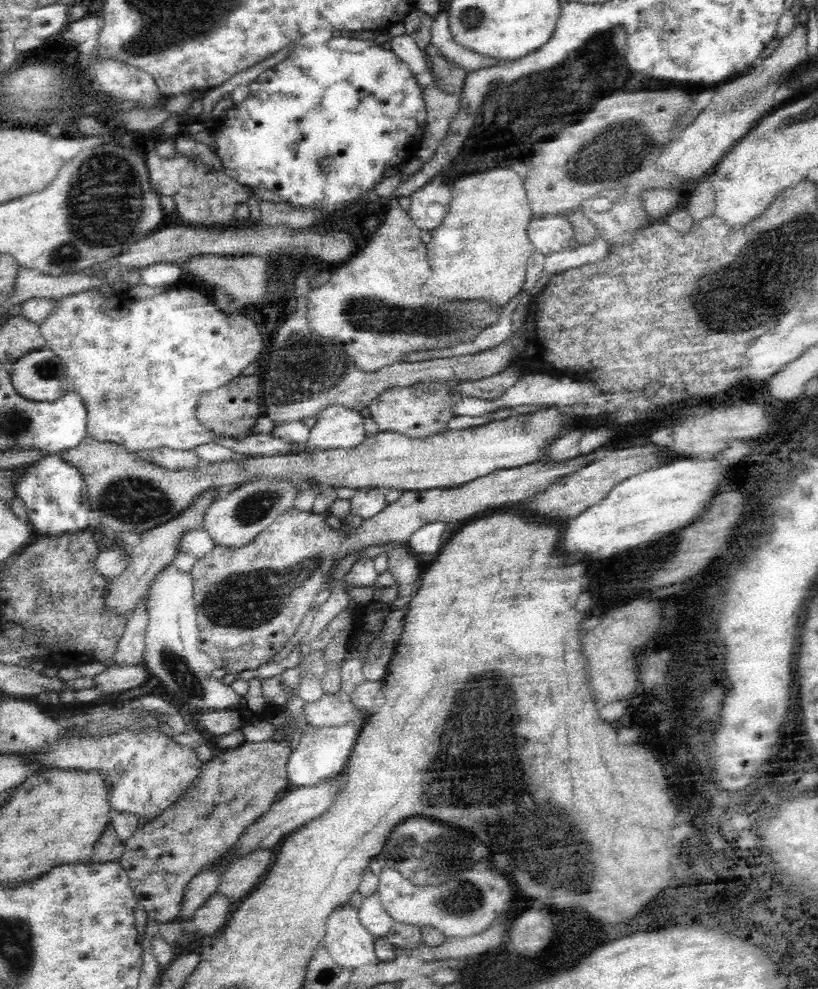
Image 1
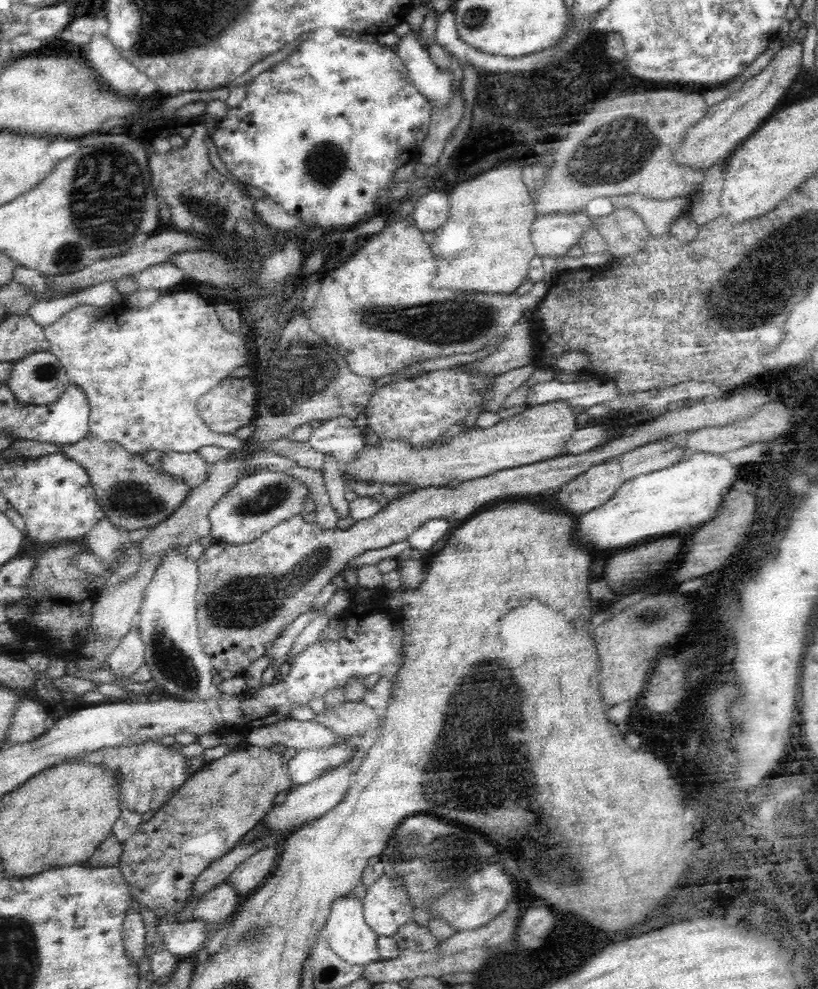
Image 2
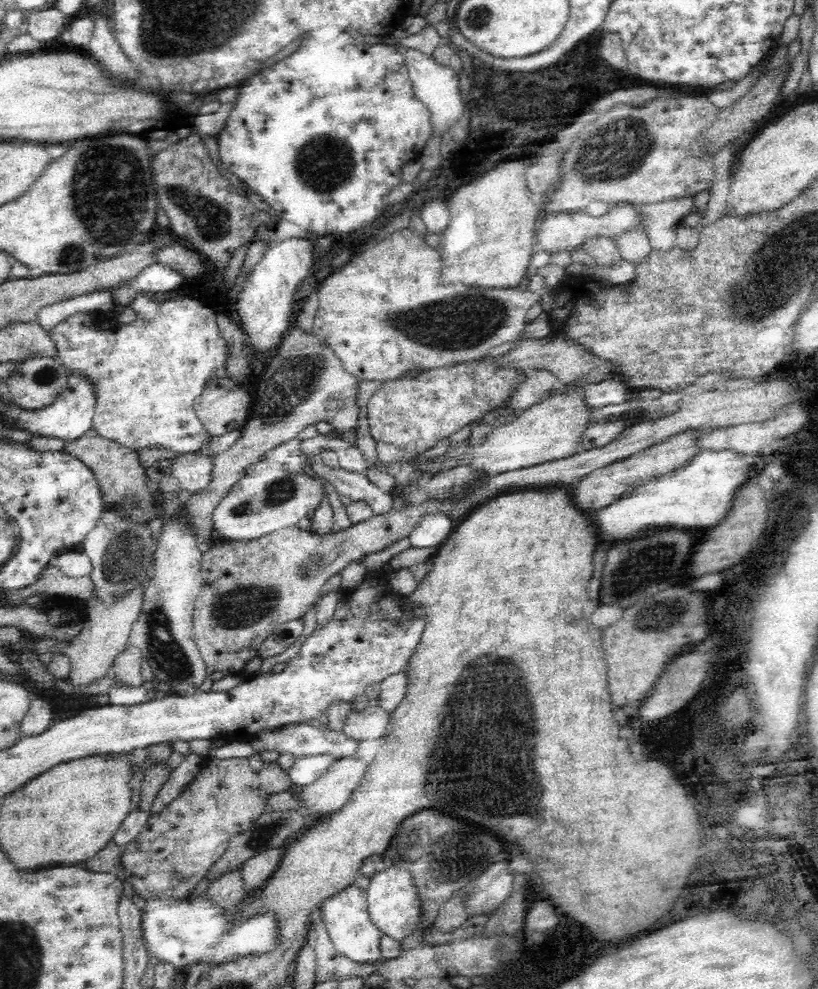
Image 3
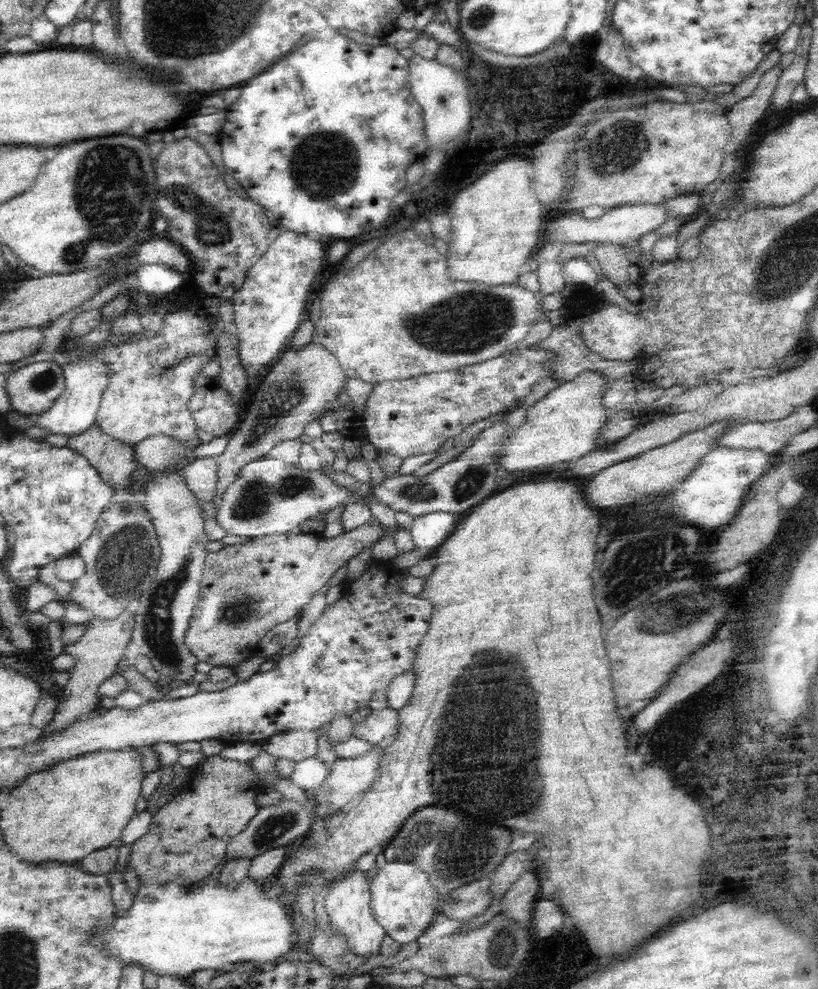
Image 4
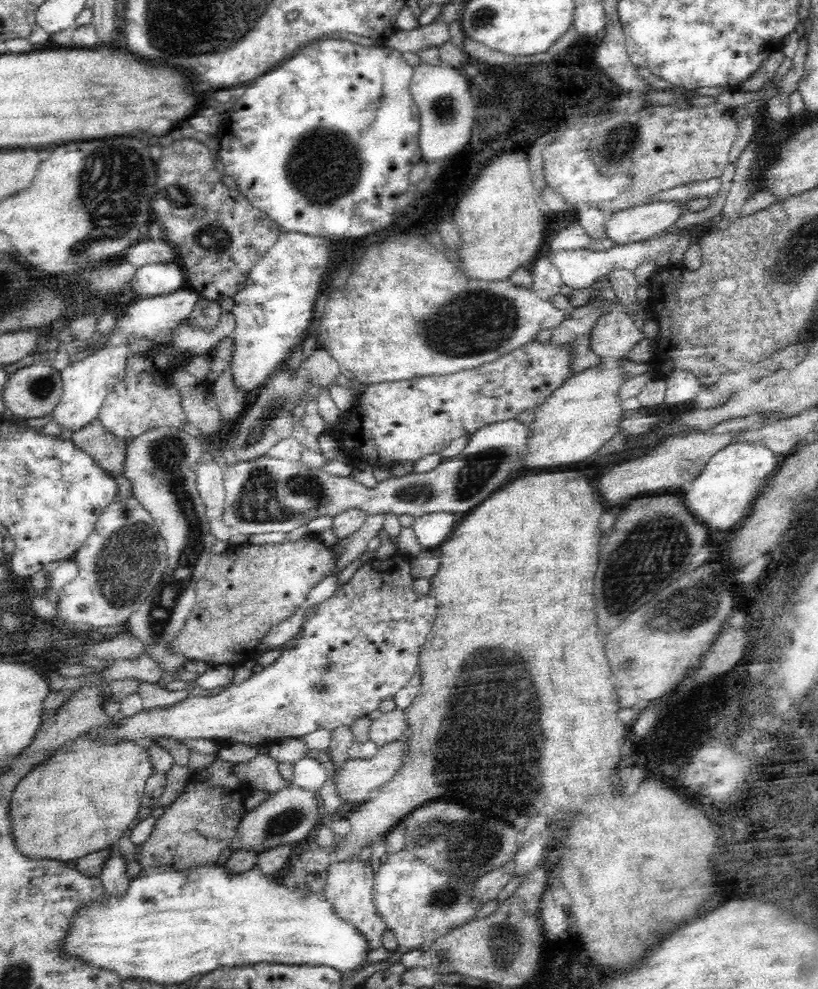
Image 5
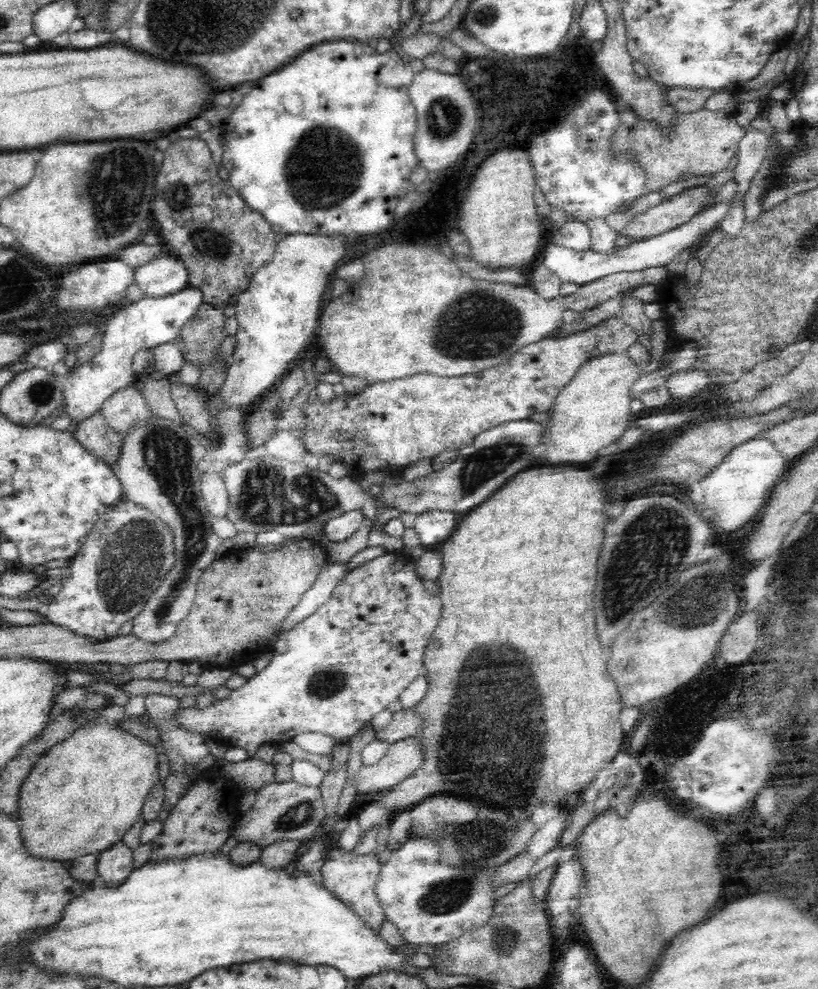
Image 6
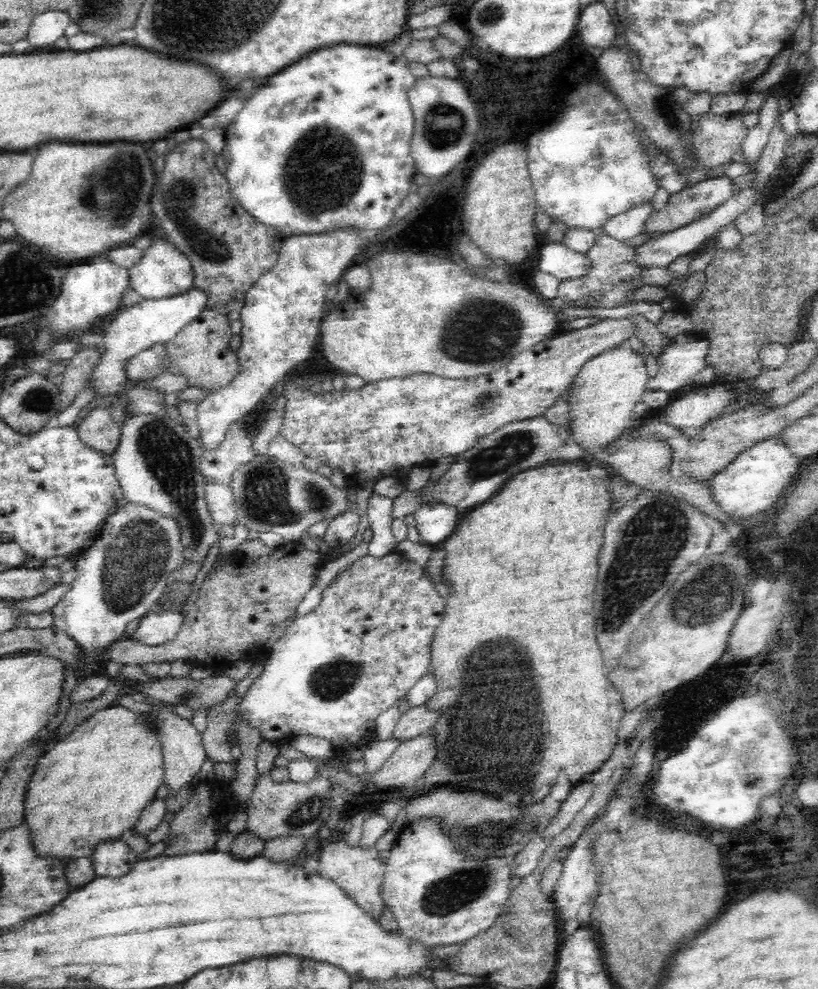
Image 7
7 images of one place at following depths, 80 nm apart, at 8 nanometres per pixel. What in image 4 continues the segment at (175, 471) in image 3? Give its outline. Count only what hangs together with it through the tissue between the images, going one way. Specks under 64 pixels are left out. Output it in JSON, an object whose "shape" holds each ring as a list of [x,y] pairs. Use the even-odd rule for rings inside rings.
{"shape":[[[206,457],[185,462],[178,469],[181,478],[184,479],[185,486],[188,486],[188,489],[192,490],[199,500],[214,503],[212,510],[203,512],[205,520],[214,518],[217,515],[217,509],[222,507],[222,498],[217,498],[217,468],[217,458]]]}

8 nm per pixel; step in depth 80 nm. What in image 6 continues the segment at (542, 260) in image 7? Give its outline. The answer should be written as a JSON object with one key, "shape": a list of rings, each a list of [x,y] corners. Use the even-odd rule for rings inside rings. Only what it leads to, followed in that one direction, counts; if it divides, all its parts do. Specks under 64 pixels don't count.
{"shape":[[[730,201],[716,203],[695,214],[688,222],[668,230],[668,232],[646,240],[635,241],[627,247],[618,247],[618,250],[614,250],[614,252],[594,252],[592,249],[576,252],[550,243],[544,250],[543,263],[554,274],[558,275],[564,284],[578,286],[591,283],[615,272],[634,272],[658,266],[665,267],[668,262],[676,258],[678,252],[686,250],[686,248],[693,250],[693,246],[702,240],[702,236],[719,228],[728,212],[730,212]]]}

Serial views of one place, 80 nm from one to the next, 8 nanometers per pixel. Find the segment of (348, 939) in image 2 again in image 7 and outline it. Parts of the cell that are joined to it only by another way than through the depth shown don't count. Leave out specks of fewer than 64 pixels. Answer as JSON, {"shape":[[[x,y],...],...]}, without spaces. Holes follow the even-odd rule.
{"shape":[[[333,841],[323,848],[319,855],[317,871],[325,879],[333,880],[344,894],[348,895],[361,911],[378,923],[383,915],[385,905],[383,904],[380,888],[384,880],[385,861],[378,857],[379,851],[375,847],[362,849],[360,846],[351,846],[344,841]]]}

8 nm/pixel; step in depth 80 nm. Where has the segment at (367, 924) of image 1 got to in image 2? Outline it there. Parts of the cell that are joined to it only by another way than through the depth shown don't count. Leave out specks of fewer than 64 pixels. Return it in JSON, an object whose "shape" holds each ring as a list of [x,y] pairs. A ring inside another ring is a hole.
{"shape":[[[381,874],[367,888],[364,920],[378,936],[394,936],[400,926],[413,922],[412,900],[402,879],[390,879]]]}

